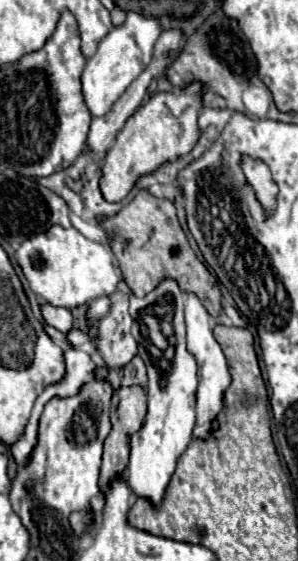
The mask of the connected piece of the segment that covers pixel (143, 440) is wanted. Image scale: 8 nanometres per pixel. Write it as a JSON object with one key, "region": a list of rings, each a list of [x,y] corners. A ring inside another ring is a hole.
{"region":[[[163,280],[145,298],[131,298],[133,336],[139,344],[139,356],[147,366],[149,410],[143,426],[131,436],[127,484],[135,496],[147,498],[155,508],[161,506],[167,484],[175,472],[179,456],[191,444],[195,426],[197,364],[185,348],[184,308],[187,294],[175,280]],[[153,326],[153,328],[151,328]]]}

